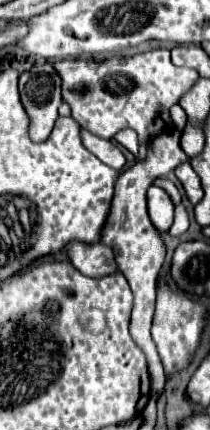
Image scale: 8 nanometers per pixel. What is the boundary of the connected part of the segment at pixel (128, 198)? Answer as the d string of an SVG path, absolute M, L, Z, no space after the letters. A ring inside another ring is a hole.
M164 133L158 135L154 141L150 141L148 157L146 161L140 161L132 165L130 169L122 171L114 185L114 199L110 201L110 215L106 217L106 223L102 227L102 239L100 243L114 249L118 269L128 279L132 295L134 295L134 307L132 307L132 321L130 321L130 335L136 341L136 345L146 353L148 370L150 373L150 401L157 404L157 399L163 393L166 375L156 351L156 345L150 337L150 325L154 315L154 301L156 301L156 279L164 265L166 257L166 245L162 239L162 233L156 231L156 227L150 223L148 211L146 211L146 189L152 185L156 177L162 177L170 171L174 171L180 163L188 161L188 155L180 147L180 133Z

